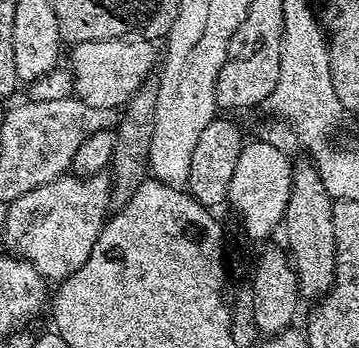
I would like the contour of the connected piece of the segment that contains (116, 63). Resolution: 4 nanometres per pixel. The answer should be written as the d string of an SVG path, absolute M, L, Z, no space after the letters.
M143 34L73 43L71 50L74 51L68 61L69 70L74 75L73 93L84 104L92 104L92 108L110 112L113 106L125 107L127 100L155 73L154 46L155 43Z

